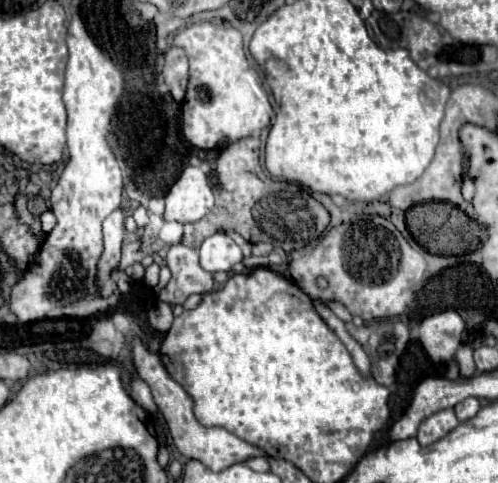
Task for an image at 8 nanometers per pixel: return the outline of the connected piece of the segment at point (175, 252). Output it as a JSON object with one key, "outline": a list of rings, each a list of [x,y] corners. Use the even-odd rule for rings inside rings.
{"outline":[[[171,245],[167,257],[165,257],[169,269],[173,275],[169,285],[167,285],[167,293],[169,295],[159,295],[161,301],[169,303],[169,305],[181,305],[189,295],[193,293],[209,293],[215,287],[213,275],[205,273],[199,265],[199,257],[197,251],[185,245]]]}

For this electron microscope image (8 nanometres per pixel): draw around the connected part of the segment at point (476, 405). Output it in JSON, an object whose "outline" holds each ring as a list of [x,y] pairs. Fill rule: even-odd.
{"outline":[[[467,397],[459,405],[455,405],[453,409],[455,409],[455,415],[457,415],[459,421],[467,421],[467,419],[471,419],[471,417],[477,415],[477,411],[481,409],[481,403],[479,403],[477,397]]]}

